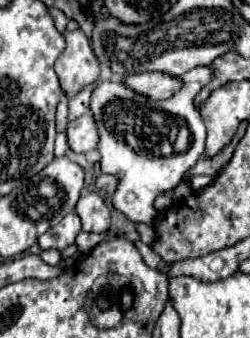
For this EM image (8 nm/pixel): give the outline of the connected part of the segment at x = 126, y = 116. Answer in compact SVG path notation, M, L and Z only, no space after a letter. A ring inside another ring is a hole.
M197 67L181 75L181 89L165 101L149 101L131 89L125 89L121 81L99 81L91 95L91 113L99 125L99 153L101 171L119 179L119 189L111 203L117 211L125 213L135 223L147 223L155 219L153 201L159 193L175 189L181 177L197 161L205 157L205 125L197 109L193 109L193 97L209 83L211 69ZM167 137L173 145L173 155L155 155L159 139Z

